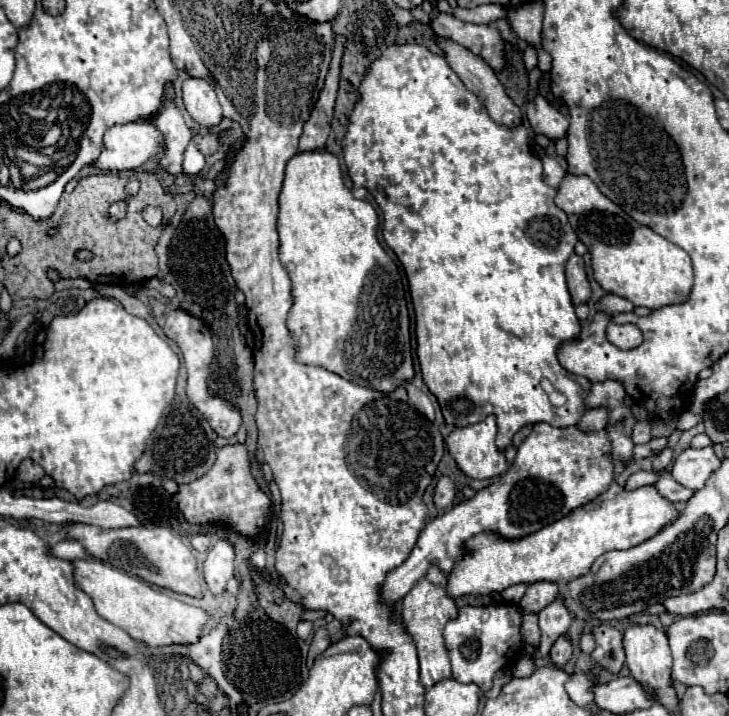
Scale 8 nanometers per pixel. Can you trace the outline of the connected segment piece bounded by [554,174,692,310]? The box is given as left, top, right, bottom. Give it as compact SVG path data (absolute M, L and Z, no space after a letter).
M566 174L554 202L568 214L578 240L590 250L594 278L606 292L650 310L678 304L688 298L692 290L690 256L648 226L628 218L588 176Z

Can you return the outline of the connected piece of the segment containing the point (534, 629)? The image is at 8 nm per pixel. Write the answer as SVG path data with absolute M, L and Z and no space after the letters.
M523 614L521 632L524 644L536 646L540 642L537 614Z

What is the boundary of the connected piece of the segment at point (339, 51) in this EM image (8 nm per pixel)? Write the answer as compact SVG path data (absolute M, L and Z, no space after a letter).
M336 36L326 84L320 92L320 98L318 98L314 110L312 110L310 120L304 124L304 134L300 138L300 150L322 150L324 144L326 144L326 138L328 138L328 132L330 132L332 108L334 108L338 82L340 82L340 62L342 62L344 46L346 46L346 38Z

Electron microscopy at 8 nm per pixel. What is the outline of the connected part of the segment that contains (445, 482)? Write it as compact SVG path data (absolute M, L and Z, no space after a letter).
M442 476L436 484L436 492L434 492L434 504L438 510L450 508L454 504L456 498L456 486L454 480L450 476Z

